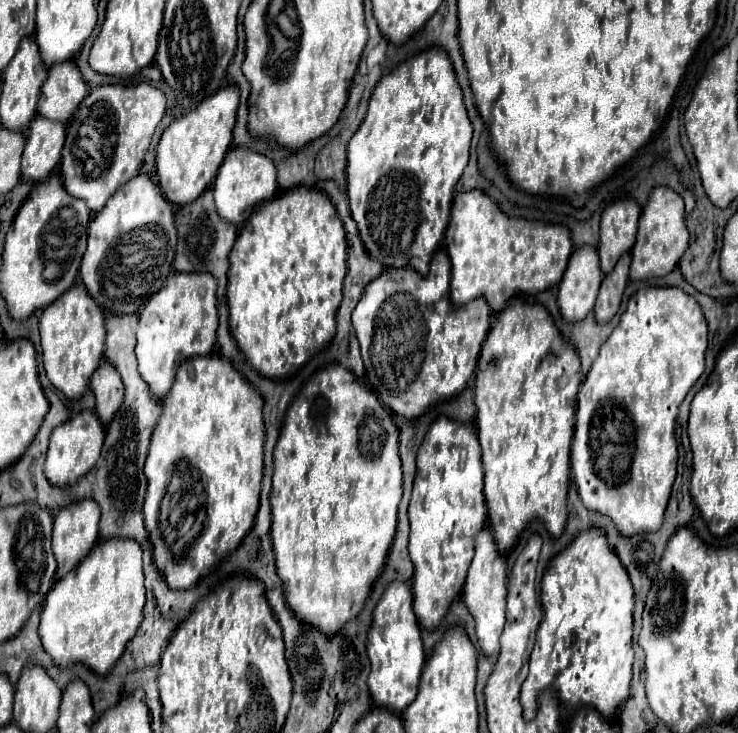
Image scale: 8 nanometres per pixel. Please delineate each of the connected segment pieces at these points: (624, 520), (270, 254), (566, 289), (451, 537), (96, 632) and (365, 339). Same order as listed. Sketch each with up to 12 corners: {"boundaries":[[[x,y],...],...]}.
{"boundaries":[[[678,287],[630,297],[578,391],[584,507],[662,525],[678,407],[706,319]],[[280,191],[230,251],[230,333],[284,379],[336,333],[344,225]],[[574,249],[558,291],[566,321],[594,309],[602,279],[598,249]],[[474,423],[430,425],[408,505],[414,613],[434,629],[486,523]],[[98,541],[46,595],[60,667],[106,675],[144,603],[140,545]],[[450,259],[388,269],[352,313],[368,383],[414,421],[474,375],[482,295]]]}

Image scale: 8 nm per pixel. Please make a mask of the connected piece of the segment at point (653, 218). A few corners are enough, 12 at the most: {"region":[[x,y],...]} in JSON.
{"region":[[654,187],[630,281],[664,277],[688,249],[682,197]]}

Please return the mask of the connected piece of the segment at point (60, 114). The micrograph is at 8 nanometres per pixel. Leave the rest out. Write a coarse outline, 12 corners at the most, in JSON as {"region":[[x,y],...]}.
{"region":[[76,63],[48,69],[38,113],[66,123],[88,85]]}

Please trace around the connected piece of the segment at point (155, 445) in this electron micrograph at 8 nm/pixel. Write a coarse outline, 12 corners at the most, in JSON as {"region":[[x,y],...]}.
{"region":[[190,357],[150,439],[154,565],[190,589],[250,531],[264,397]]}

